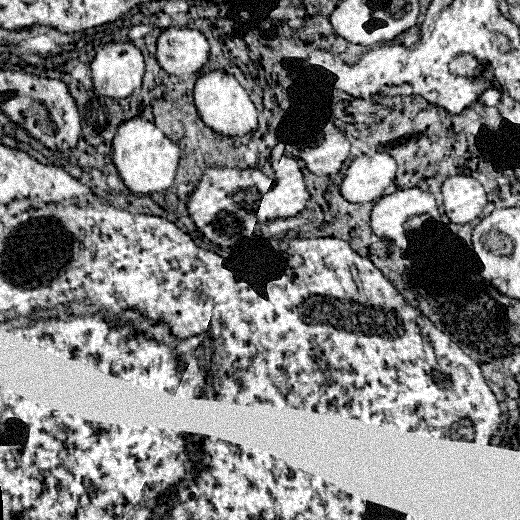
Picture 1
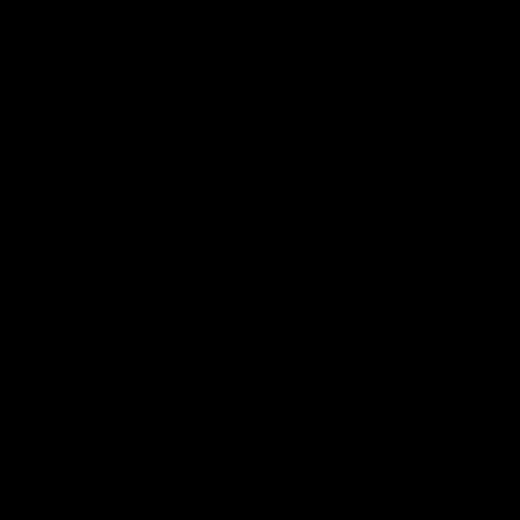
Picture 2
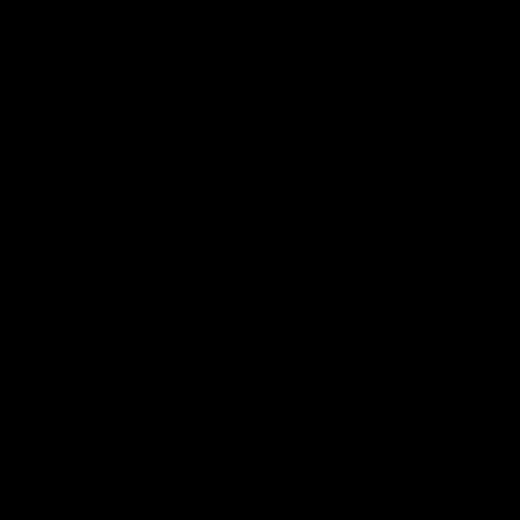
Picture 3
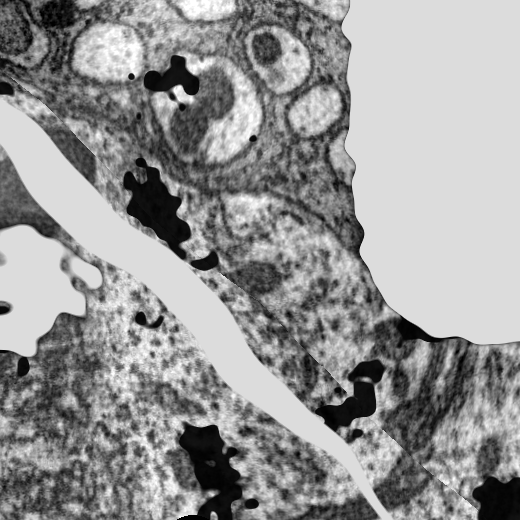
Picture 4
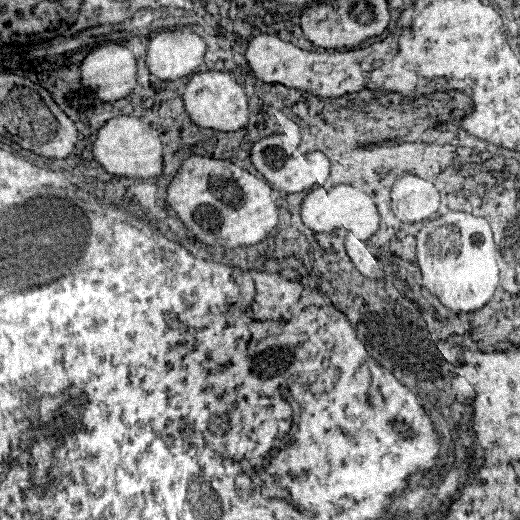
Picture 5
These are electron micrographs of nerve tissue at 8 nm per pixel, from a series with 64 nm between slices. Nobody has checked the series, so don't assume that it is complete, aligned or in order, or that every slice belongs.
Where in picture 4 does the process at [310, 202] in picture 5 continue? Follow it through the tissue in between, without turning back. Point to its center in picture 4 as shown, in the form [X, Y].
[312, 113]

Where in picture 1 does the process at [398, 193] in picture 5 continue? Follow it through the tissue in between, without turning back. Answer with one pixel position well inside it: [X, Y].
[463, 198]

